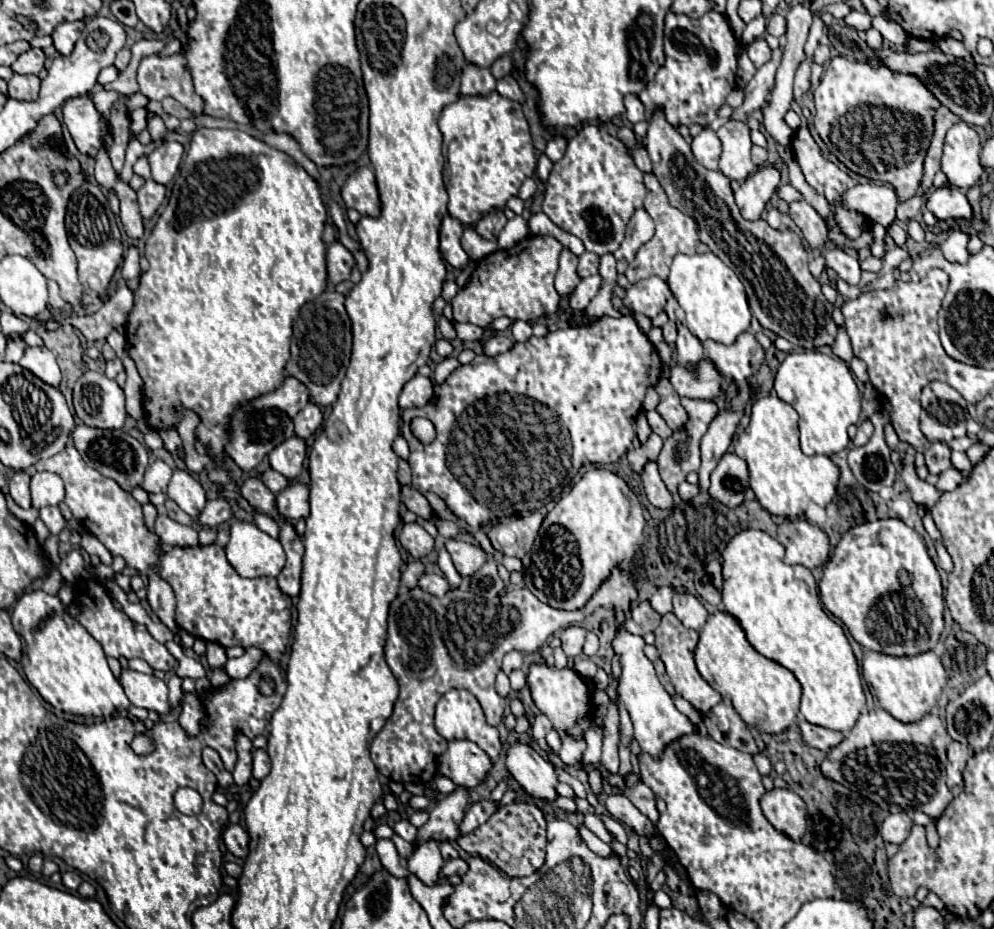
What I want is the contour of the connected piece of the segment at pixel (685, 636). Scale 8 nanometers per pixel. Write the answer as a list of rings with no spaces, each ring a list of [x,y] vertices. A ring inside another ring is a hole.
[[[668,612],[662,616],[662,622],[654,634],[656,634],[656,648],[660,652],[660,660],[666,666],[670,682],[676,688],[676,694],[682,696],[684,700],[688,700],[700,714],[714,708],[714,704],[718,704],[722,700],[722,696],[700,676],[700,672],[696,670],[696,664],[694,664],[694,650],[698,644],[698,632],[684,628],[682,622],[672,612]]]

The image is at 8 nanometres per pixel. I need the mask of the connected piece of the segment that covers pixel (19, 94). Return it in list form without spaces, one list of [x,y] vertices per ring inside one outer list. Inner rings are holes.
[[[14,74],[14,78],[8,82],[8,92],[10,92],[10,98],[14,98],[14,100],[32,102],[32,100],[38,98],[40,80],[38,80],[38,76],[18,76],[18,74]]]

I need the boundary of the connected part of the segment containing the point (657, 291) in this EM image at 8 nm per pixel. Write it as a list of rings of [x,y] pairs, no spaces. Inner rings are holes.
[[[652,276],[652,278],[632,284],[624,296],[624,304],[632,312],[642,312],[650,318],[656,318],[664,310],[668,298],[670,298],[668,284],[664,280]]]

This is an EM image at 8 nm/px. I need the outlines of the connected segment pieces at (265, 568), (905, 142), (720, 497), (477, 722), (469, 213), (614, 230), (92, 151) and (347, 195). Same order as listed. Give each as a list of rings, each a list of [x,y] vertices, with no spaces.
[[[237,521],[230,528],[226,557],[244,578],[278,576],[284,564],[282,544],[254,523]]]
[[[836,56],[826,64],[820,84],[814,90],[814,104],[814,126],[830,152],[846,164],[846,168],[870,180],[892,184],[900,202],[906,202],[916,194],[922,180],[924,156],[934,134],[934,114],[940,102],[914,74],[892,72],[888,66],[872,68],[870,64],[850,62],[844,56]]]
[[[726,452],[716,470],[710,476],[710,496],[718,502],[726,504],[728,508],[736,508],[742,504],[748,484],[748,466],[742,458],[738,458],[734,452]]]
[[[450,690],[436,704],[436,728],[446,740],[466,738],[476,742],[486,754],[502,750],[498,730],[486,724],[482,706],[466,690]]]
[[[498,92],[486,98],[460,96],[458,102],[444,108],[438,126],[444,134],[448,214],[464,226],[472,226],[494,208],[504,210],[508,198],[518,194],[524,178],[536,172],[534,146],[522,106],[502,98]]]
[[[584,124],[568,142],[564,156],[548,176],[542,212],[564,232],[578,236],[588,252],[616,252],[636,208],[642,208],[646,186],[628,148],[604,124]]]
[[[90,96],[70,98],[64,104],[62,114],[64,114],[64,122],[82,154],[96,156],[102,136],[108,138],[108,144],[112,142],[112,134],[106,126],[102,126],[100,114],[96,112]]]
[[[360,168],[346,180],[342,188],[342,198],[348,208],[358,210],[362,216],[380,216],[380,196],[376,188],[374,172],[368,168]]]

